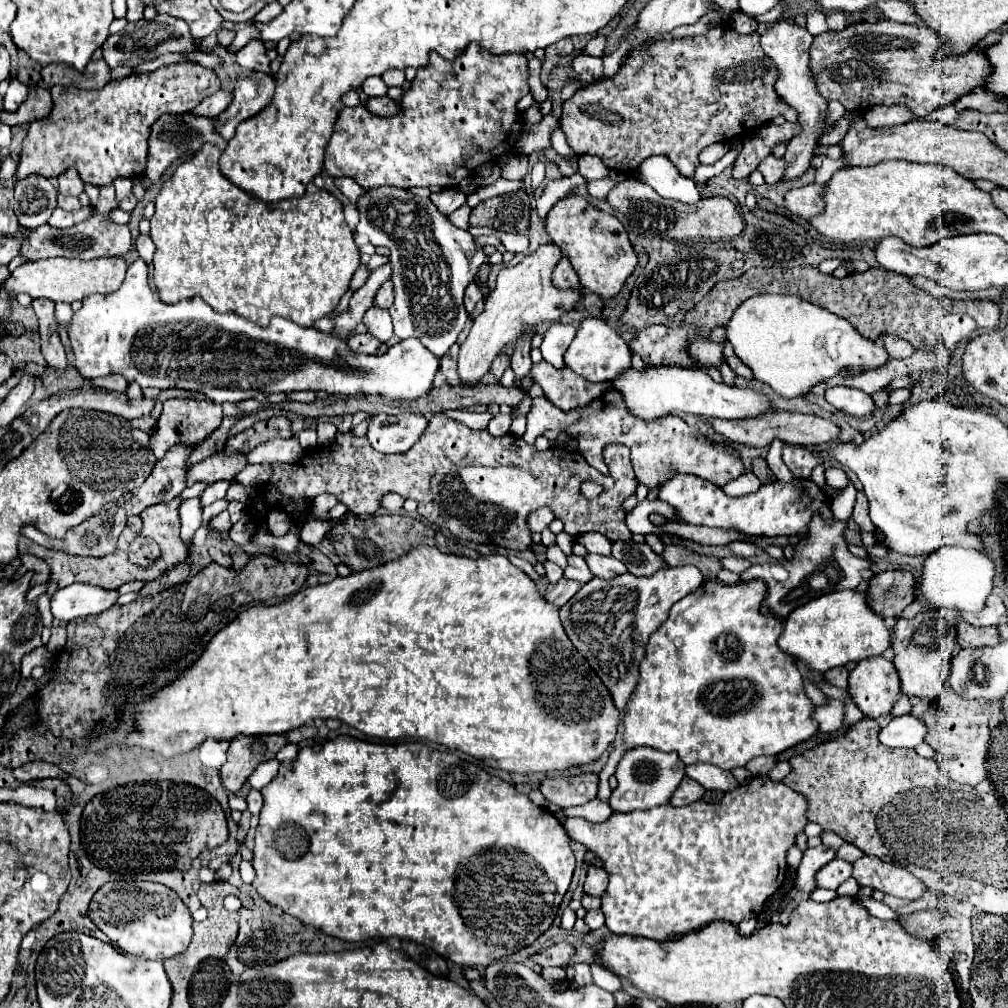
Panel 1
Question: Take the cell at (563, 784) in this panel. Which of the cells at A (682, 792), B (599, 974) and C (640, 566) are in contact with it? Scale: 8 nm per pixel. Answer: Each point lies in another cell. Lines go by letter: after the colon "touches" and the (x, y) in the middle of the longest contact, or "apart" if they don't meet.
A: apart
B: apart
C: apart

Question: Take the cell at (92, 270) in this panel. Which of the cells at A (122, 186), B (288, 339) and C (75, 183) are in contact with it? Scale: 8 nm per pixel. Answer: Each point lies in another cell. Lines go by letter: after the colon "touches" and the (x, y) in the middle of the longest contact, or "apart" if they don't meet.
A: apart
B: touches (112, 291)
C: apart

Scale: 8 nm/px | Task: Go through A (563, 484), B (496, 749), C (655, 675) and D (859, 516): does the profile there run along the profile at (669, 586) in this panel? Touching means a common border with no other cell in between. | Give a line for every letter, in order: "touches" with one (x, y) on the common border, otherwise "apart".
A: apart
B: touches (588, 663)
C: touches (648, 641)
D: apart

